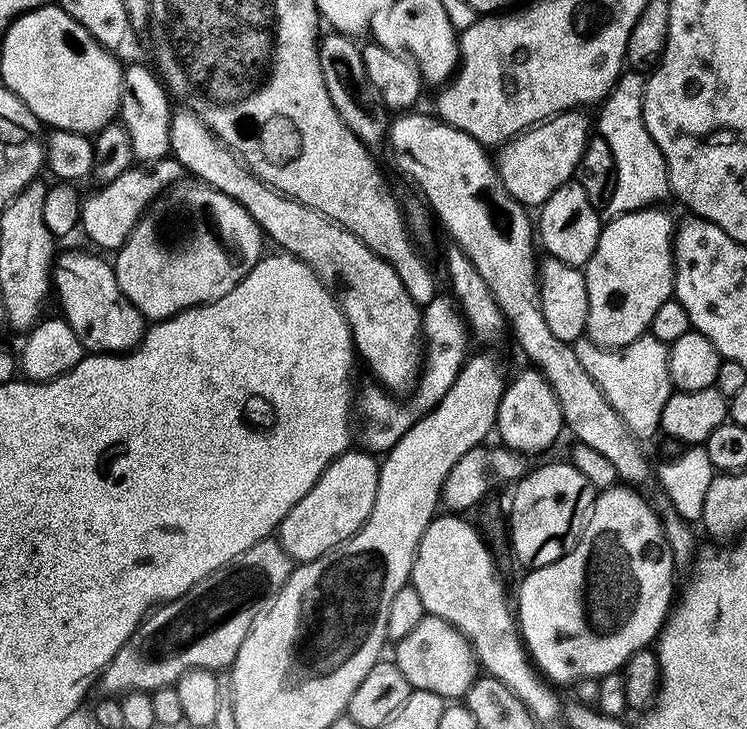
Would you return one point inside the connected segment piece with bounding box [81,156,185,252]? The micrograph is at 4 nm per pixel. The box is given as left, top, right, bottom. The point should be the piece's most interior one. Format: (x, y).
(108, 216)

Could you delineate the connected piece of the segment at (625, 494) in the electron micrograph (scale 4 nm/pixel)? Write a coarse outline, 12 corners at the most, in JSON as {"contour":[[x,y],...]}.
{"contour":[[632,486],[531,569],[514,612],[553,685],[659,637],[678,561]]}

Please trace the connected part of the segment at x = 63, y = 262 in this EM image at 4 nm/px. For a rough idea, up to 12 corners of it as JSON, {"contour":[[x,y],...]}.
{"contour":[[59,253],[52,286],[92,354],[140,344],[146,318],[115,267]]}

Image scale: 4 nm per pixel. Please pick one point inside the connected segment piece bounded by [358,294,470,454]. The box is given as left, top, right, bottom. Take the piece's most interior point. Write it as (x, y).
(386, 419)

